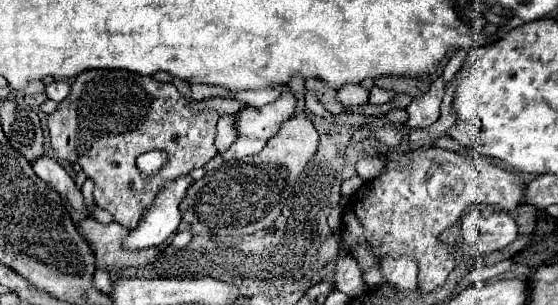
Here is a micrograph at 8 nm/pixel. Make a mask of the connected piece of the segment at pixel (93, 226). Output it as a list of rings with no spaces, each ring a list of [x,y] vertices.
[[[84,218],[80,228],[90,250],[94,252],[96,268],[102,268],[108,272],[122,272],[132,266],[144,266],[156,258],[156,248],[136,250],[136,252],[124,250],[122,236],[126,230],[118,226],[118,222],[100,224],[94,218]]]

